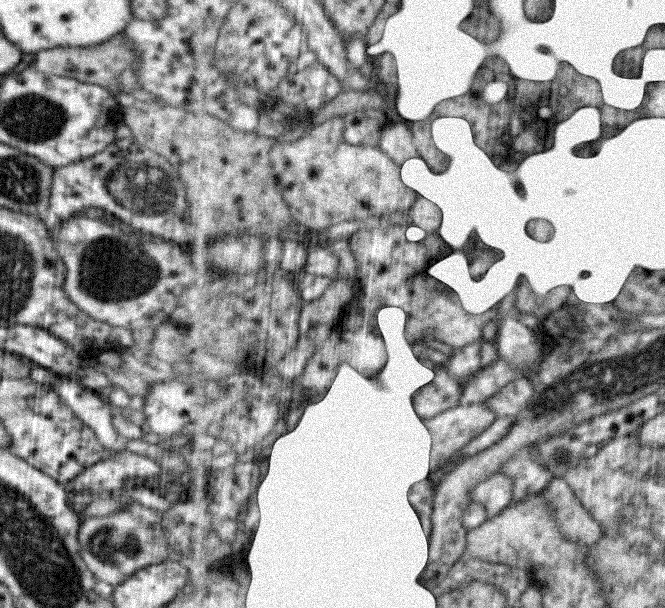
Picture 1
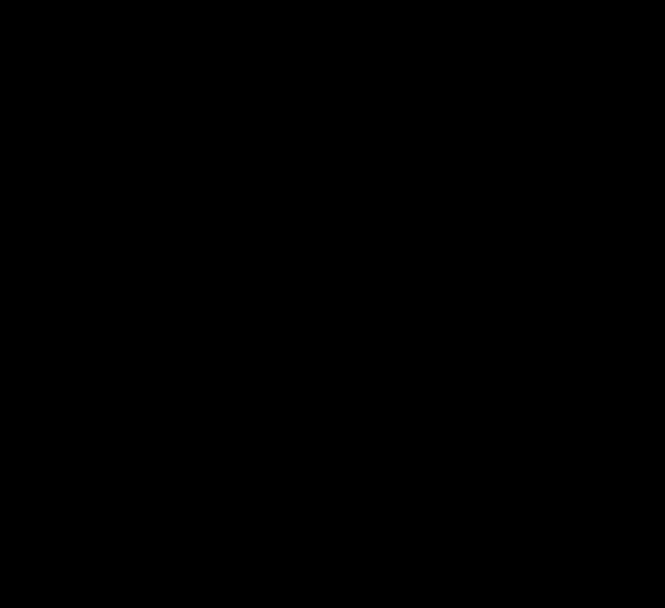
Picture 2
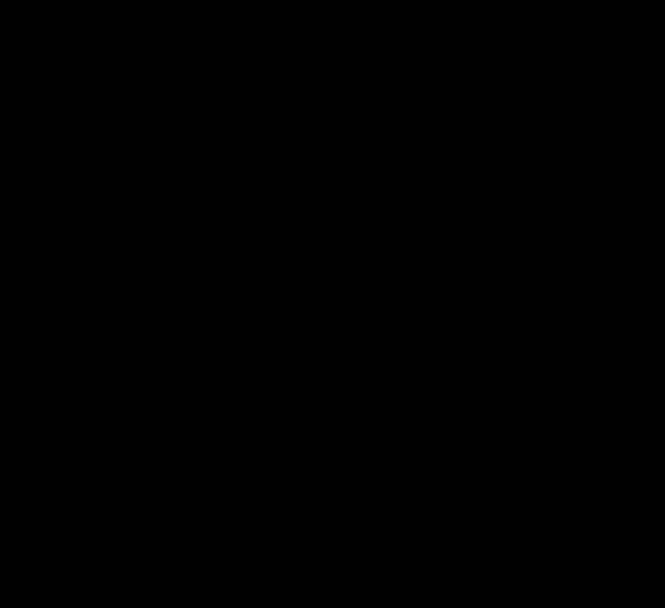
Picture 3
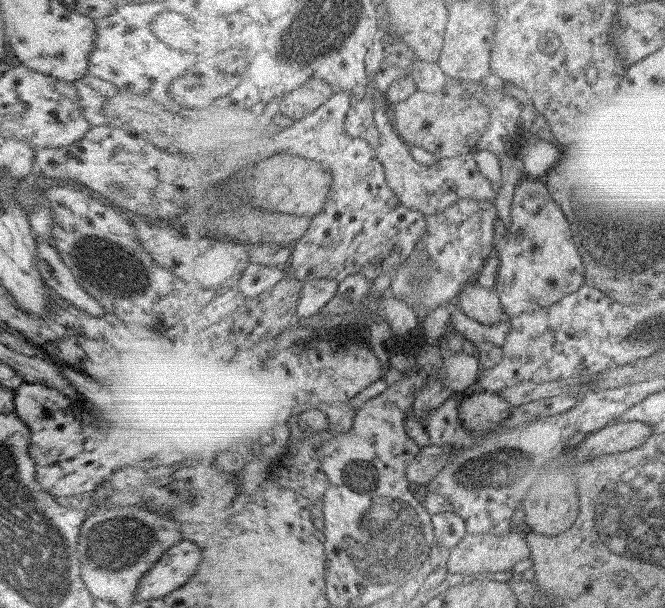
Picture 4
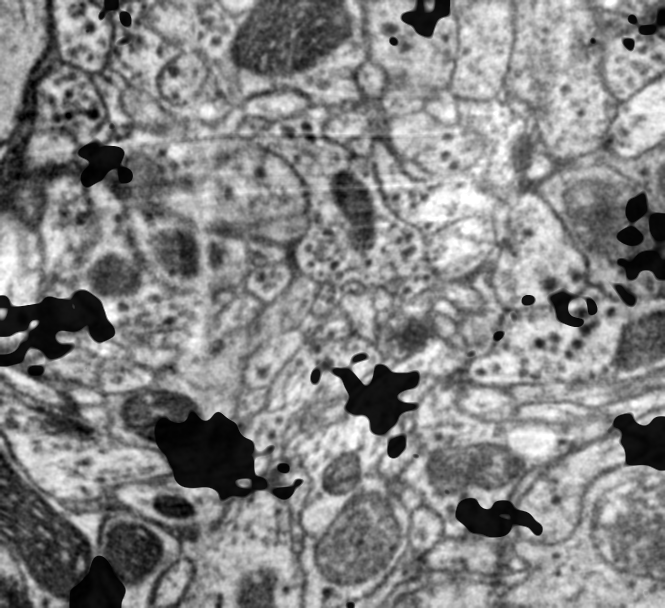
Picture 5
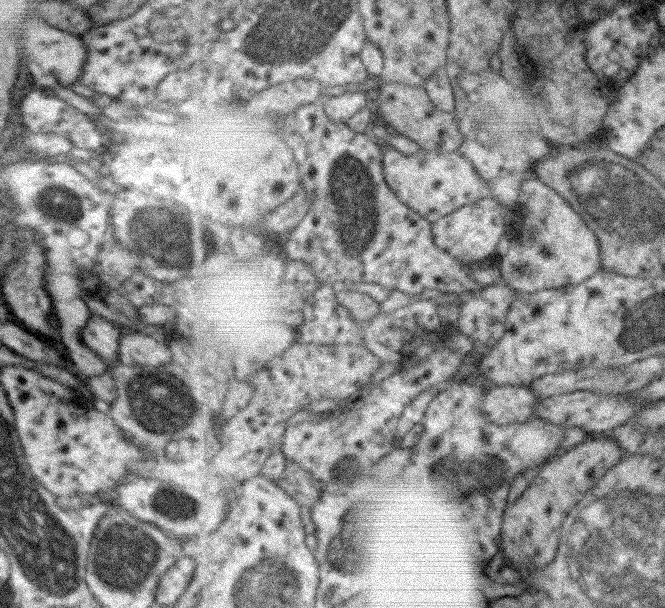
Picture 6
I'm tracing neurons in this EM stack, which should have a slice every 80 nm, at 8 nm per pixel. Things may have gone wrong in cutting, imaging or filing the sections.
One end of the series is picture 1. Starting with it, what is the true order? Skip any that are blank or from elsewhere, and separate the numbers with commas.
1, 4, 5, 6

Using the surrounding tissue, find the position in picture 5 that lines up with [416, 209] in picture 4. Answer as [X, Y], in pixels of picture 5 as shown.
[414, 226]

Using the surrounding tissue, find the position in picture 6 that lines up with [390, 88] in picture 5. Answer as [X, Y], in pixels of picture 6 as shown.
[388, 62]

